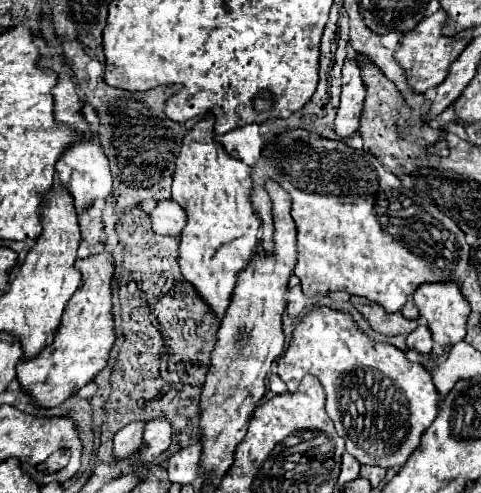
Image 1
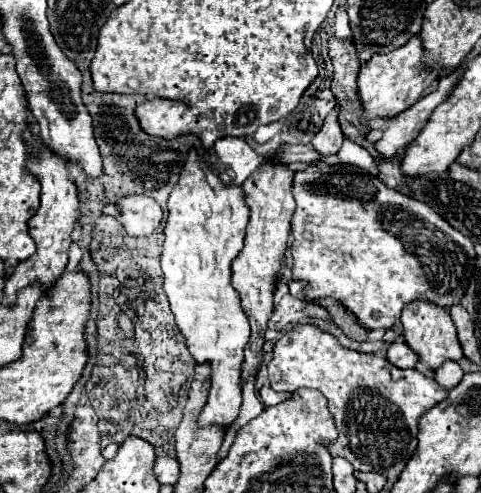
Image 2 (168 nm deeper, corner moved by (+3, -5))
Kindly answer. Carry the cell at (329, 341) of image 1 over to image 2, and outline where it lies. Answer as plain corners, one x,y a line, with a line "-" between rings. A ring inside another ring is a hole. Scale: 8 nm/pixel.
297,325
289,333
285,333
273,347
273,359
267,363
269,383
275,391
297,391
301,387
319,389
325,399
331,415
335,417
335,425
339,437
333,445
329,445
329,453
333,457
345,457
357,471
375,471
385,477
399,475
411,453
417,447
417,421
419,417
435,407
439,401
447,397
447,389
435,383
431,377
425,377
417,369
397,369
385,357
373,353
359,353
345,349
337,343
329,333
319,331
315,325

